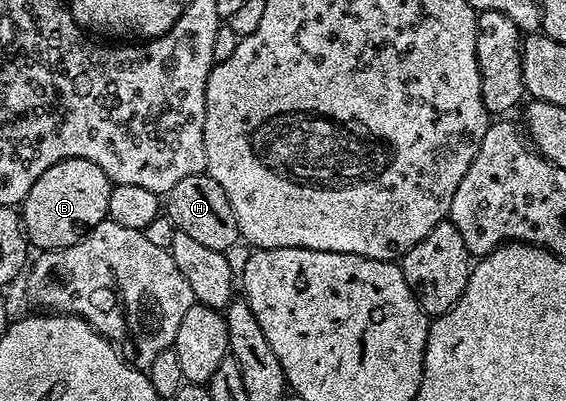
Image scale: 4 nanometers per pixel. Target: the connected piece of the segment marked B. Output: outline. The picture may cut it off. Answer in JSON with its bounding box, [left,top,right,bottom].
[20,159,111,251]

